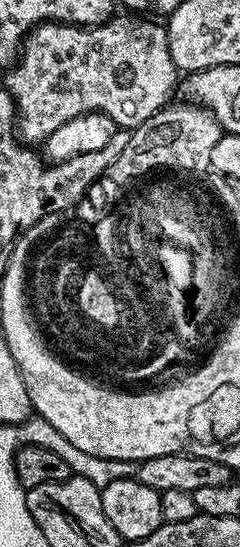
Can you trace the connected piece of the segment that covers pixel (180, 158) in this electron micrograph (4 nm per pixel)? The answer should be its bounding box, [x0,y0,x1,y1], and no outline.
[109,103,224,184]

